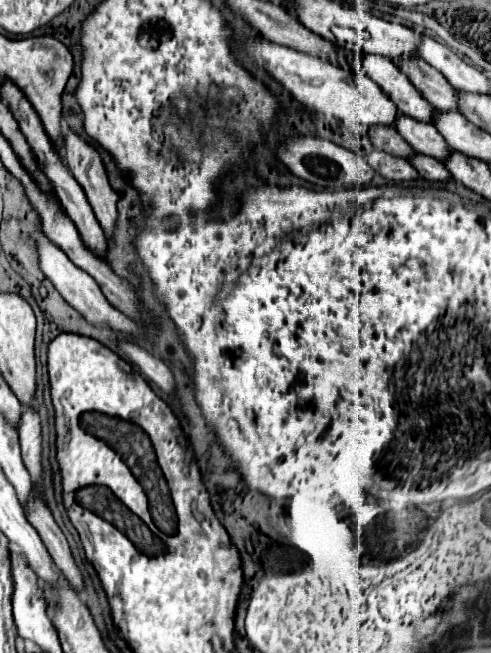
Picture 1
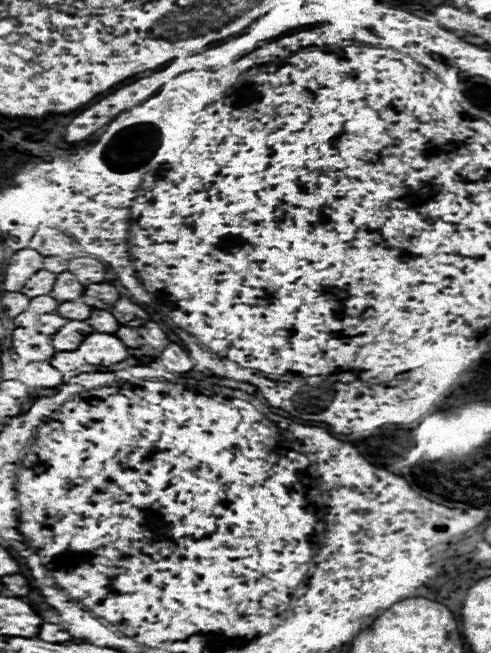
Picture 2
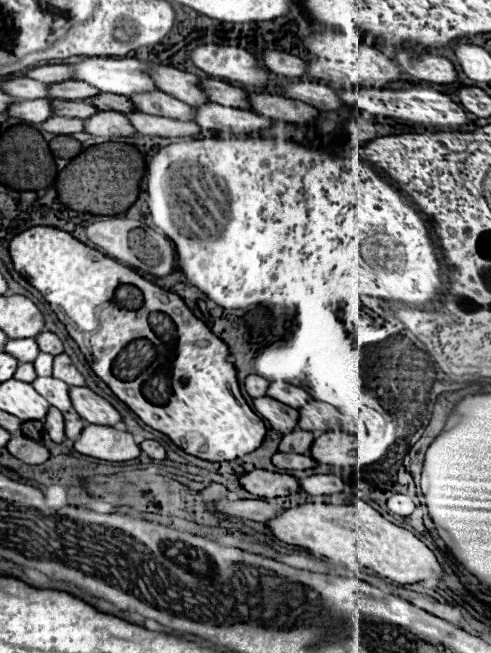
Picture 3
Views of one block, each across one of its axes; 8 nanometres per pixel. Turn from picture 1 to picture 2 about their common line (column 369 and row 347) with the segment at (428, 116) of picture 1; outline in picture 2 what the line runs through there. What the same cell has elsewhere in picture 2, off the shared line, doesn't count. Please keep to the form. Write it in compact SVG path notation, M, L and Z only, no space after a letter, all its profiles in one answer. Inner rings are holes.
M68 320L68 324L64 324L52 336L52 344L56 346L56 350L76 350L78 344L84 340L84 336L88 336L90 332L94 332L94 330L86 322Z

